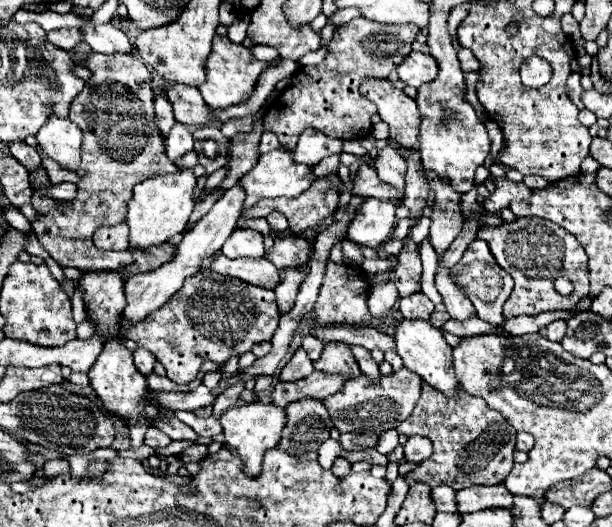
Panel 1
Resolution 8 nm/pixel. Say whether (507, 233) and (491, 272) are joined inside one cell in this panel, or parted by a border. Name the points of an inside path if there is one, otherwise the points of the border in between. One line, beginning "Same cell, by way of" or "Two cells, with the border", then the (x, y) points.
Two cells, with the border (477, 239), (488, 243), (490, 252), (492, 252), (492, 256), (500, 265), (500, 268), (506, 270), (514, 279), (514, 289), (503, 307), (505, 319)

